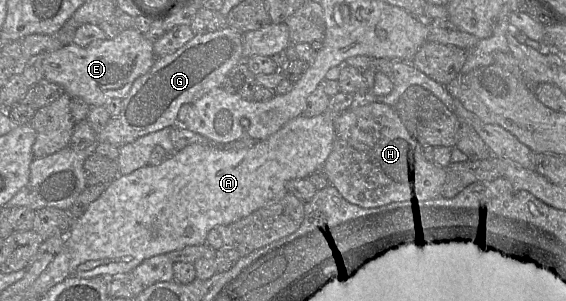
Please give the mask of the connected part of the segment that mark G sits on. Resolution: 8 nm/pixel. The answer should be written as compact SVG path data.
M232 27L197 34L177 51L156 59L150 70L137 78L123 99L122 110L116 117L111 117L106 126L97 133L97 141L121 147L149 133L165 127L177 125L177 116L183 104L192 104L214 88L221 87L230 70L244 61L243 34Z

